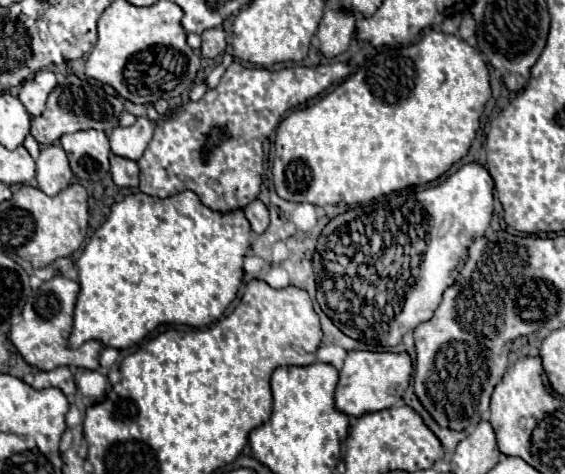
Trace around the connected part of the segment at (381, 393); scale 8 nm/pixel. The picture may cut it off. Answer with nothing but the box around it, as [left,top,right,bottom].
[334,351,412,417]

